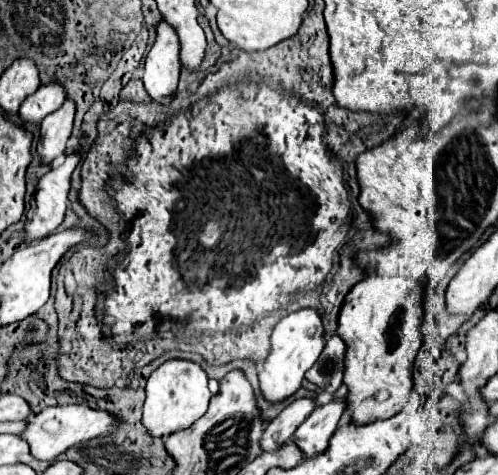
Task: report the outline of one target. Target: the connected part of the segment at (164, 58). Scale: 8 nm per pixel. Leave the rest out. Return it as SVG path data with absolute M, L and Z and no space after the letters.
M160 21L156 27L156 41L146 57L144 85L152 101L168 105L178 87L180 77L180 45L174 27Z

